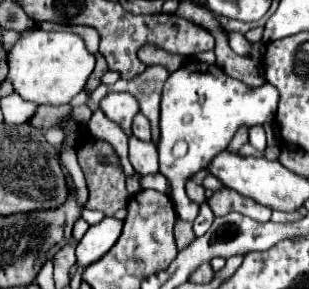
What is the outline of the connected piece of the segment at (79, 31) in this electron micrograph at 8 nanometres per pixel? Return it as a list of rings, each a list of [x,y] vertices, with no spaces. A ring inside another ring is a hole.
[[[40,23],[40,29],[54,29],[54,31],[70,31],[70,33],[76,33],[76,35],[80,35],[84,39],[86,47],[92,53],[98,51],[100,37],[98,37],[96,29],[92,29],[92,27],[80,27],[80,25],[64,25],[64,27],[60,27],[60,25],[54,25],[54,23]]]

